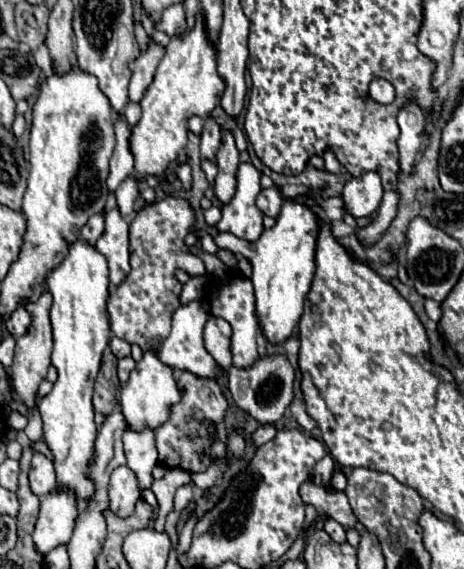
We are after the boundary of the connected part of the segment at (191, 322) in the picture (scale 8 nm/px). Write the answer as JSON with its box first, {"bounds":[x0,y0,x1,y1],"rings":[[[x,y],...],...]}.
{"bounds":[160,299,222,379],"rings":[[[204,299],[200,301],[192,301],[188,305],[182,305],[176,309],[174,317],[172,317],[172,331],[170,335],[164,339],[162,343],[162,351],[160,351],[160,361],[164,365],[168,365],[170,369],[182,369],[188,371],[196,377],[202,379],[220,379],[222,375],[222,367],[214,361],[214,357],[206,351],[204,347],[204,339],[202,339],[202,329],[208,321],[210,313],[208,313],[208,303]]]}

